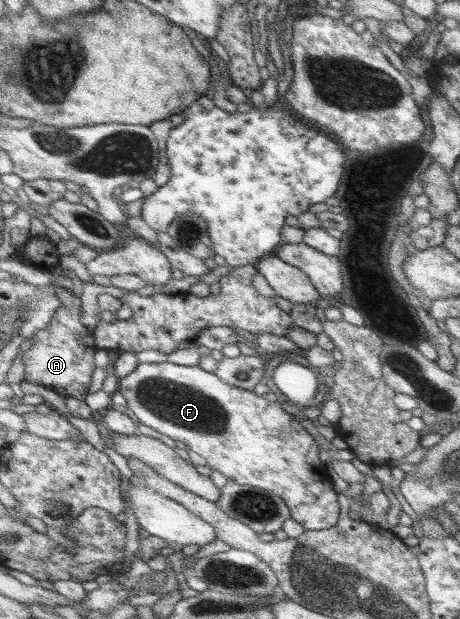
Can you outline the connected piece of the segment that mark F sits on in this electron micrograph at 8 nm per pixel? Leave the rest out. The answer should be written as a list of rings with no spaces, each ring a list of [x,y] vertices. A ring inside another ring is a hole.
[[[170,362],[139,363],[117,384],[117,391],[126,400],[126,408],[142,425],[182,441],[185,449],[198,453],[206,459],[212,471],[219,471],[229,482],[257,487],[279,495],[289,507],[289,512],[305,530],[318,531],[332,527],[339,520],[338,494],[333,488],[328,470],[318,456],[319,443],[296,420],[274,401],[270,403],[253,391],[232,387],[205,371],[196,363],[192,367],[174,365]]]

